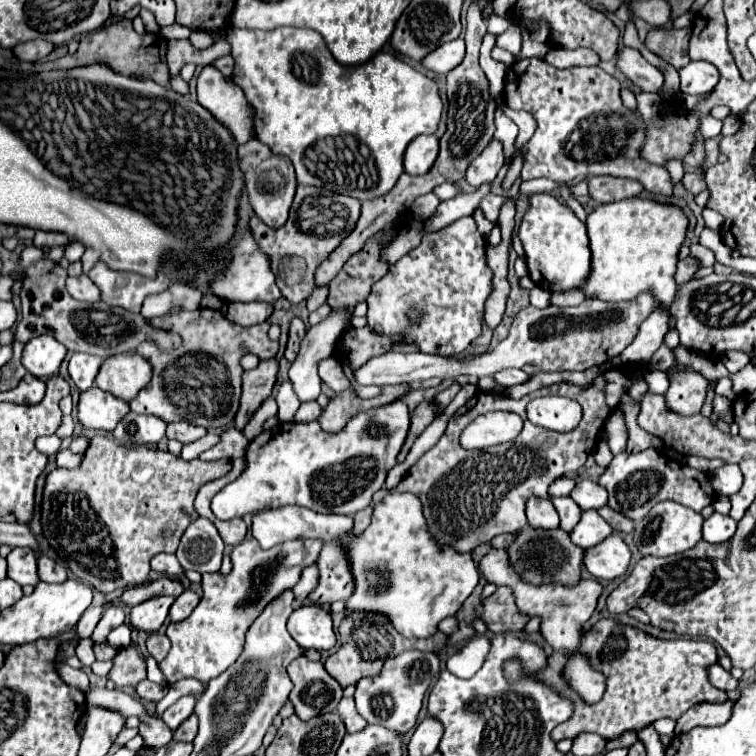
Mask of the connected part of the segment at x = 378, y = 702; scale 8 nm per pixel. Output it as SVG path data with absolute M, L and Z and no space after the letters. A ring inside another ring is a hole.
M422 651L400 653L398 657L388 659L378 675L364 677L358 681L354 693L356 709L370 725L382 725L386 729L406 733L416 725L424 693L430 687L430 683L436 681L438 673L440 661L436 653L422 653Z

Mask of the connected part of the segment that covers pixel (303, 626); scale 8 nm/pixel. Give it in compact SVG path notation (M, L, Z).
M302 605L292 611L288 631L302 649L332 649L336 645L330 611L320 605Z

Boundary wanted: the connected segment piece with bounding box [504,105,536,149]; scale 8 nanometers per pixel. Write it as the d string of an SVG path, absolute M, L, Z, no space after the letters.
M504 105L504 111L506 111L506 115L518 125L518 137L516 137L516 143L514 143L514 147L516 149L522 149L522 145L526 145L528 143L528 139L534 135L534 131L536 131L536 119L530 115L530 113L526 113L526 111L514 111L514 109L508 109L506 105Z

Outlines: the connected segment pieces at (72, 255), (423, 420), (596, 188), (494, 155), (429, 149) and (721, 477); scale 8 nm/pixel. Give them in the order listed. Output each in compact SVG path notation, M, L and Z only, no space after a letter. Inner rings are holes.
M66 243L64 249L64 257L72 263L72 261L80 261L80 255L84 253L84 247L80 243Z
M420 403L412 415L412 423L410 423L410 431L408 431L408 437L406 437L406 443L398 455L398 461L404 461L404 457L408 455L412 443L420 437L420 433L434 421L436 417L436 409L432 403Z
M592 177L588 185L590 185L590 197L598 203L614 203L626 197L636 197L644 189L638 181L618 177Z
M492 139L488 147L470 163L470 169L466 169L466 181L472 187L480 187L484 181L494 181L498 175L498 169L504 165L504 149L498 139Z
M420 135L410 143L404 153L404 171L408 175L424 175L436 161L438 155L438 137Z
M724 465L724 467L716 469L710 479L712 479L714 489L720 495L732 495L742 485L742 471L738 465Z

